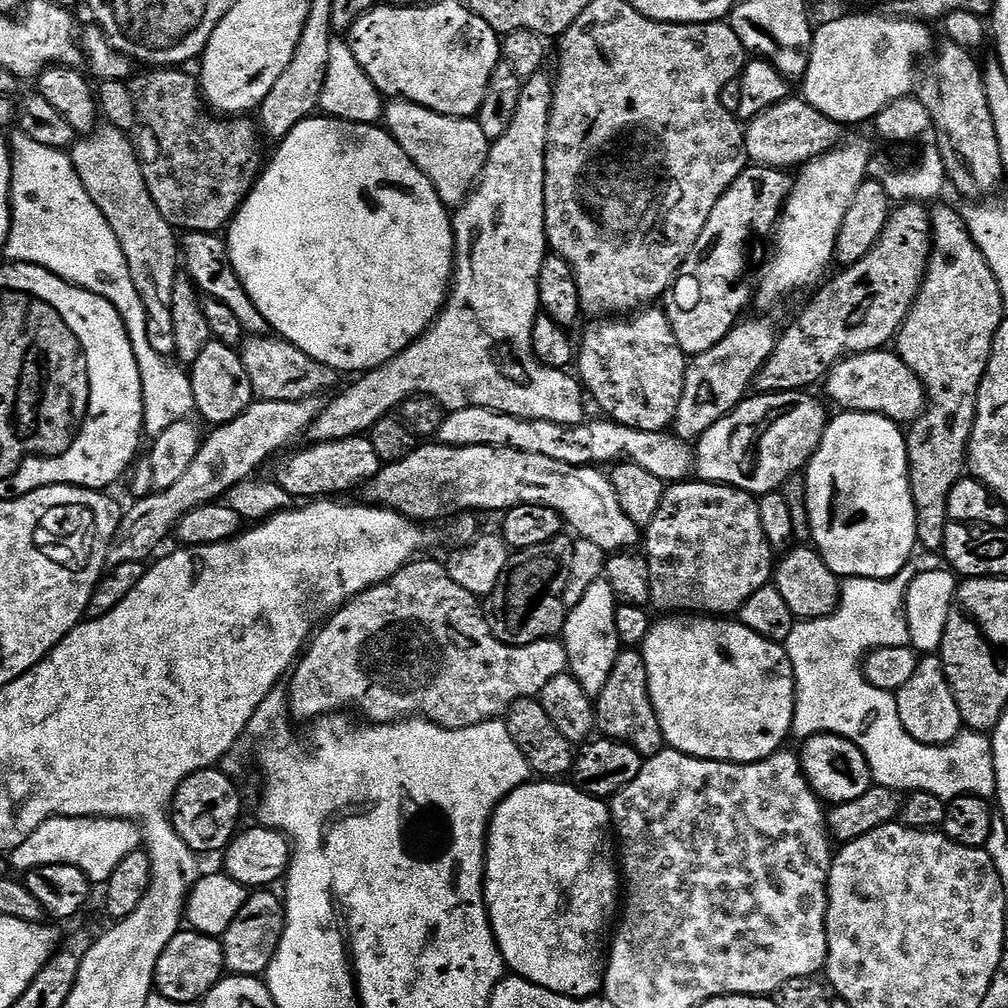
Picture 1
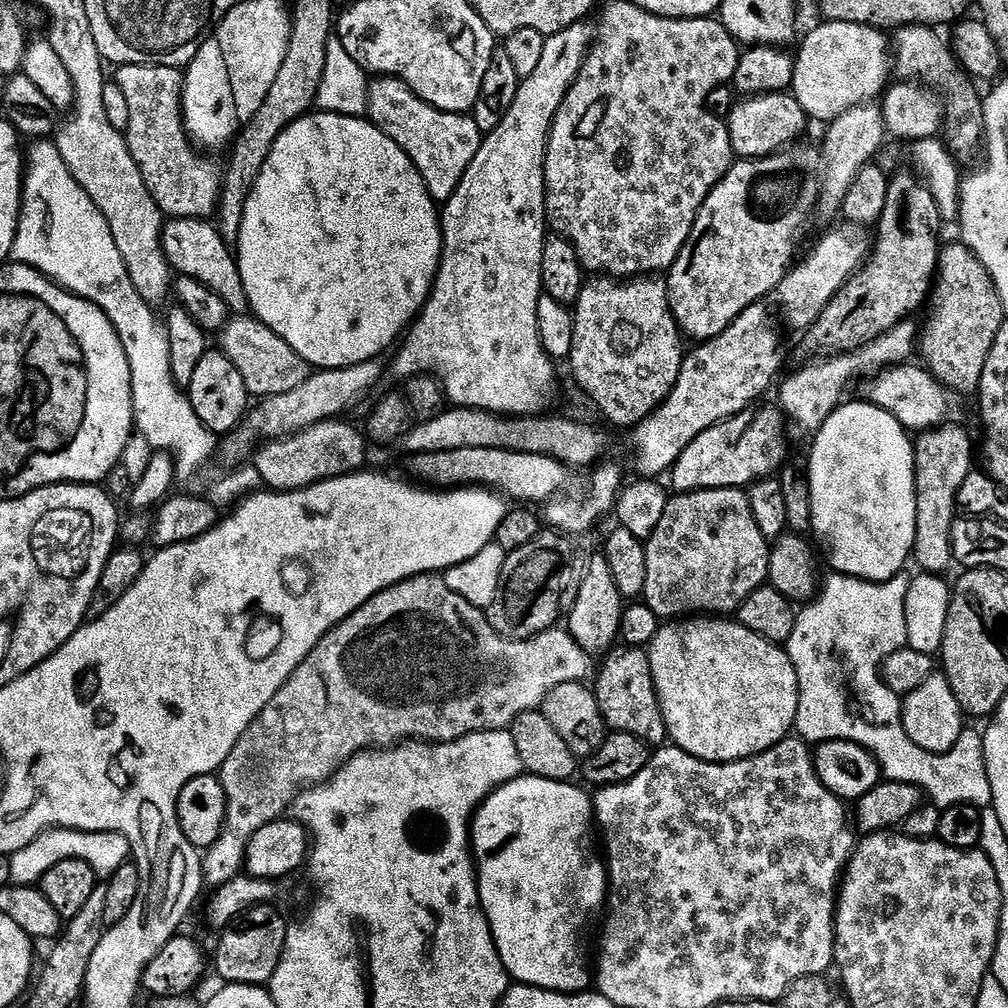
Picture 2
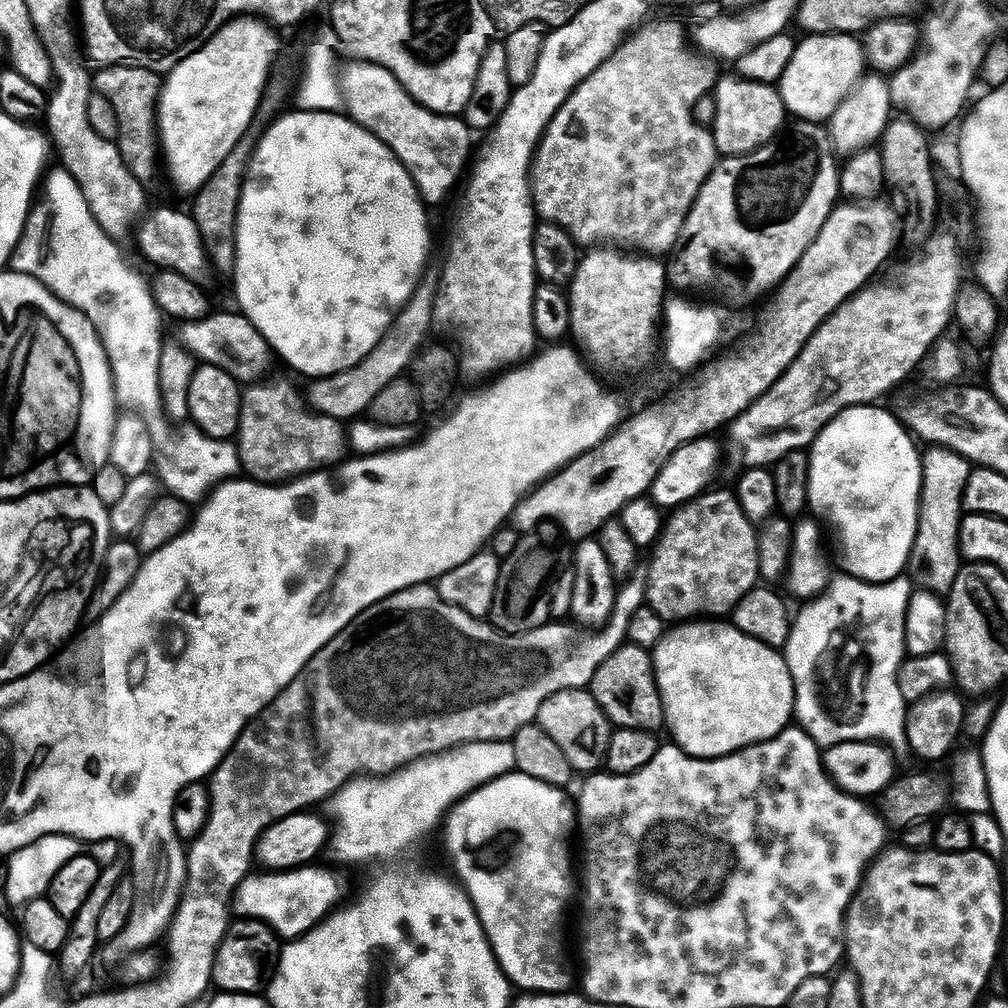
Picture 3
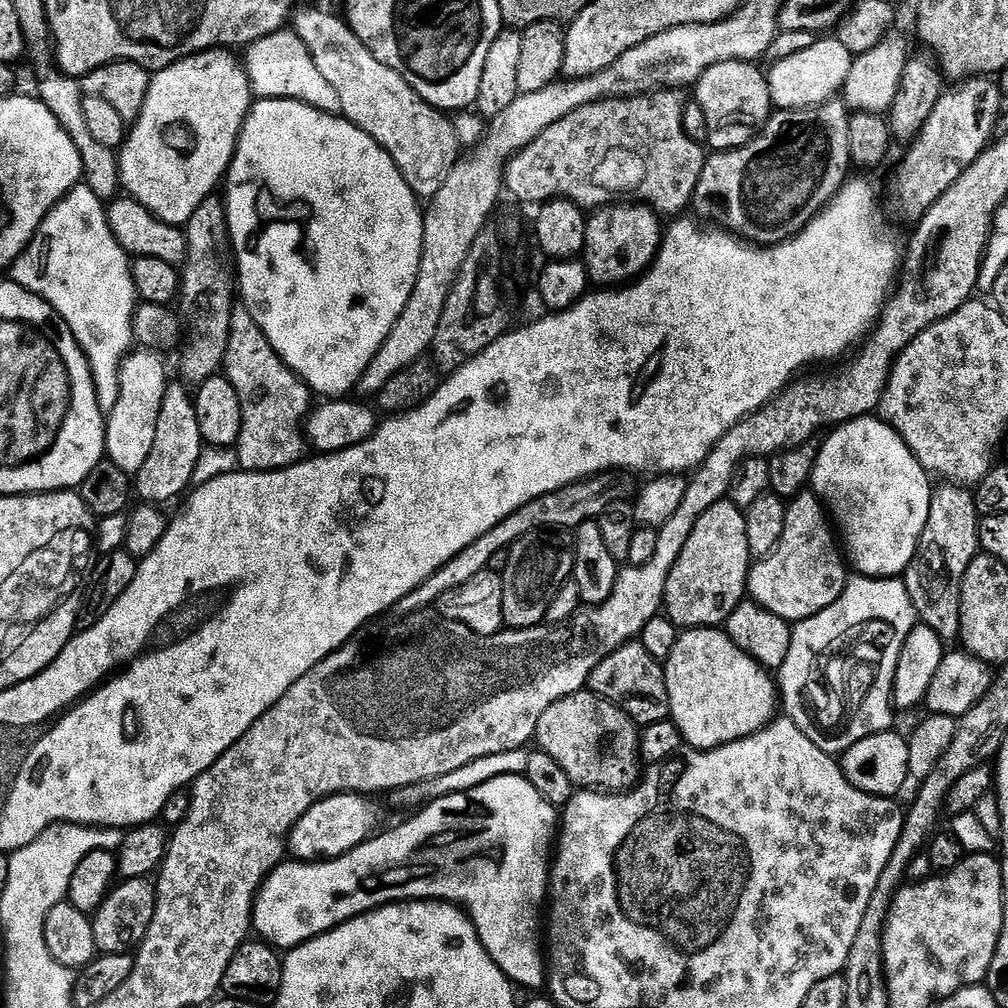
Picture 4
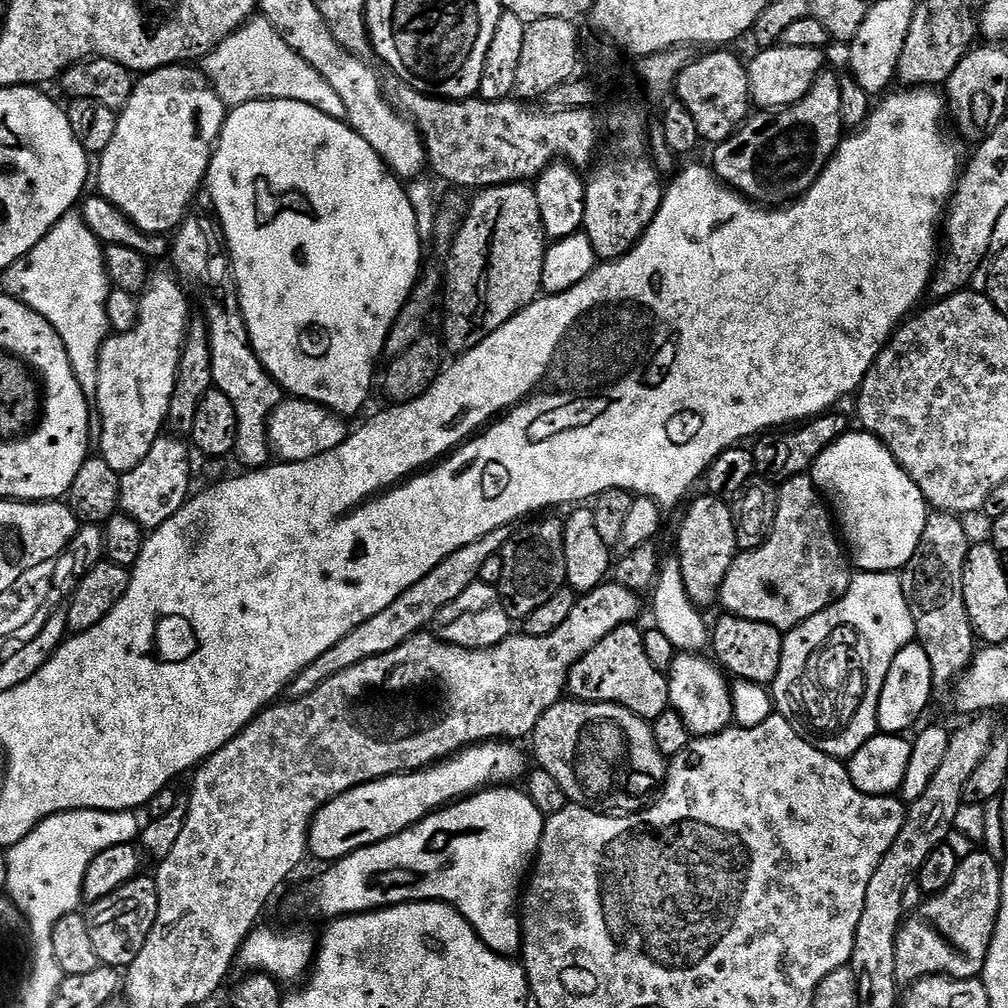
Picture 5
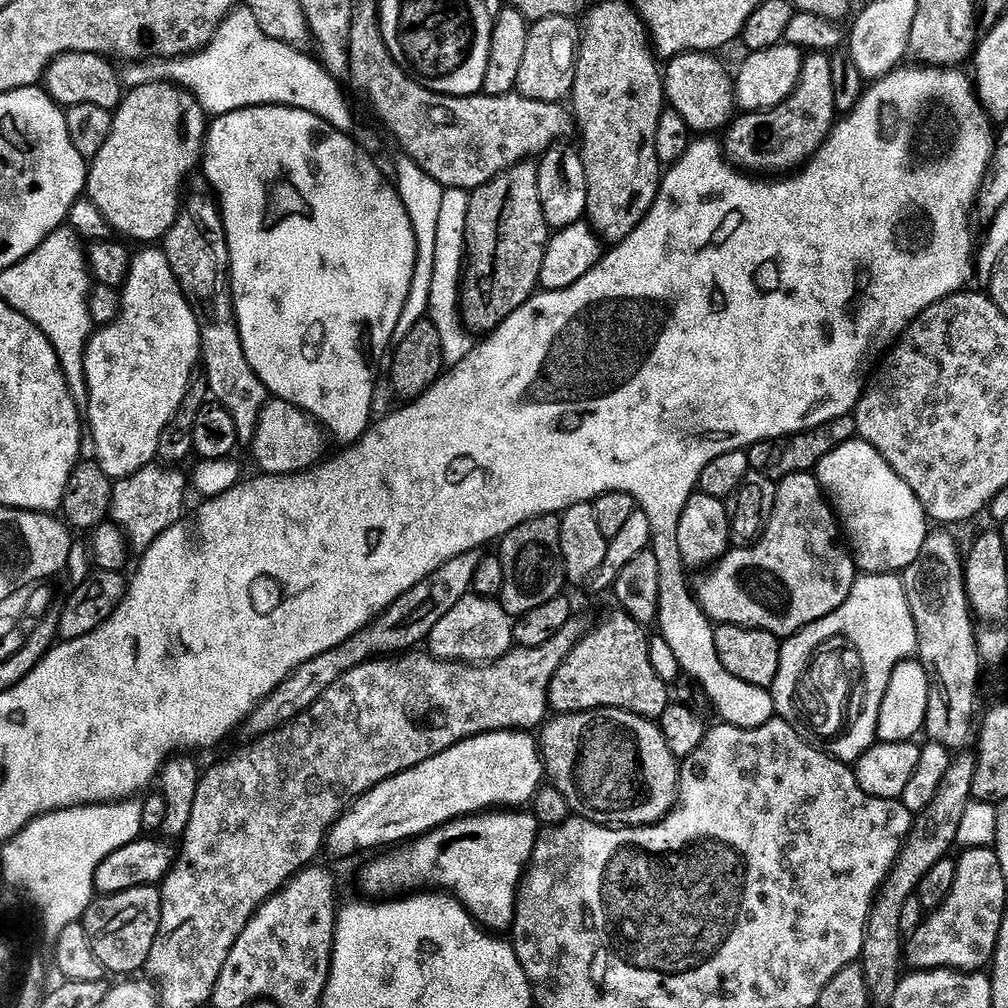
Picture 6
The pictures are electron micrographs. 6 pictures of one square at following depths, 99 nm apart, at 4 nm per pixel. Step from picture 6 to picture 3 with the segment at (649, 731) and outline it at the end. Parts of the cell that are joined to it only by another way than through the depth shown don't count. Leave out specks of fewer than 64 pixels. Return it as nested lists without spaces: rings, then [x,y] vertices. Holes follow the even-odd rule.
[[[582,688],[562,690],[546,698],[546,702],[542,702],[538,727],[546,734],[550,734],[554,742],[558,742],[562,754],[570,758],[570,766],[577,773],[596,774],[605,767],[612,749],[614,725],[602,710],[602,706],[598,706],[591,691]]]

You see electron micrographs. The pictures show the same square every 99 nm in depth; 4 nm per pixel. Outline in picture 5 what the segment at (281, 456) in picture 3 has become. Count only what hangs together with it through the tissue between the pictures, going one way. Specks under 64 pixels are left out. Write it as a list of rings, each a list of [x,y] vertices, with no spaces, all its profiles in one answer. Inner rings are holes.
[[[191,216],[175,229],[171,237],[170,261],[176,267],[175,275],[189,289],[192,287],[196,291],[200,308],[204,311],[202,319],[208,325],[212,383],[215,391],[226,394],[226,398],[230,398],[230,406],[234,406],[234,456],[245,464],[245,469],[263,468],[270,460],[268,419],[282,401],[282,389],[262,366],[262,362],[256,357],[256,351],[252,349],[248,327],[236,293],[236,280],[231,277],[232,257],[228,255],[228,246],[219,223],[212,218],[207,220],[204,216]]]

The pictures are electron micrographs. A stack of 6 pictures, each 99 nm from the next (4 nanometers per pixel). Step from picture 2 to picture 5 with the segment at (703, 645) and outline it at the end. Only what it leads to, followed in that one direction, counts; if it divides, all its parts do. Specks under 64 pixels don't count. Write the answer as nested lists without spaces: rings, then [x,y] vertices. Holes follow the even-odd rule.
[[[677,653],[667,670],[669,705],[686,722],[693,737],[724,732],[734,720],[731,685],[719,665],[697,653]]]

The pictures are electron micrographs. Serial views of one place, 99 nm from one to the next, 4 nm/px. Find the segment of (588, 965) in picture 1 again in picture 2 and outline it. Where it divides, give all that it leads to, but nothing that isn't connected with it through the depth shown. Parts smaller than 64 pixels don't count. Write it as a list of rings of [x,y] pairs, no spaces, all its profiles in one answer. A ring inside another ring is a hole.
[[[521,774],[517,780],[512,780],[509,784],[503,784],[501,788],[496,789],[495,792],[490,793],[484,799],[483,804],[476,809],[475,816],[470,821],[470,848],[474,853],[475,863],[478,865],[478,887],[480,889],[480,907],[484,910],[484,919],[488,922],[488,928],[492,932],[492,940],[496,943],[496,953],[500,956],[500,961],[504,963],[504,971],[508,973],[513,981],[528,984],[531,988],[545,988],[547,992],[566,992],[569,994],[583,994],[589,991],[590,985],[593,983],[594,976],[590,971],[588,972],[588,944],[584,941],[584,927],[588,924],[588,919],[595,914],[596,911],[605,907],[608,898],[608,869],[605,861],[592,849],[592,832],[594,836],[594,800],[591,795],[587,796],[580,788],[575,788],[575,783],[565,782],[562,780],[547,780],[541,776],[533,776],[531,774]]]

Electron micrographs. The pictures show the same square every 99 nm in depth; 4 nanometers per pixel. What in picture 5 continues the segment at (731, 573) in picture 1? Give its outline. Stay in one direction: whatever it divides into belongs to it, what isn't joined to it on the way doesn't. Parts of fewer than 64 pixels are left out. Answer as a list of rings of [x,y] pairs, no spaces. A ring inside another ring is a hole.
[[[703,494],[688,508],[676,540],[675,555],[680,561],[682,582],[686,582],[686,594],[701,610],[708,610],[720,599],[720,587],[738,555],[736,546],[736,514],[727,499]]]

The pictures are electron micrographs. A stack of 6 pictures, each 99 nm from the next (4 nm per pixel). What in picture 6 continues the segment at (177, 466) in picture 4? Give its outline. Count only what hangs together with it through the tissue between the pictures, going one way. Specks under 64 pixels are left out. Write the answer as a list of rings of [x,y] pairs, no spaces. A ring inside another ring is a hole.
[[[149,466],[138,474],[117,480],[112,485],[111,523],[115,524],[127,540],[133,553],[143,554],[170,526],[185,515],[184,495],[190,492],[190,480],[180,470],[164,466]]]

